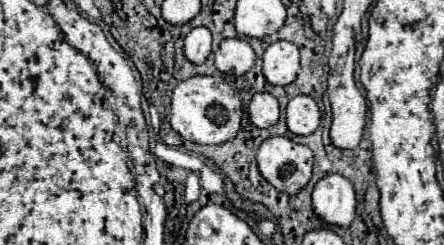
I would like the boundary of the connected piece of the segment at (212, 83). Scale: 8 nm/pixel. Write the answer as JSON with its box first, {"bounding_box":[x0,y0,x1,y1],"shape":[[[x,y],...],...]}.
{"bounding_box":[171,75,241,145],"shape":[[[197,75],[181,81],[171,95],[171,127],[193,143],[219,145],[233,141],[241,123],[241,97],[235,85],[223,75]]]}

